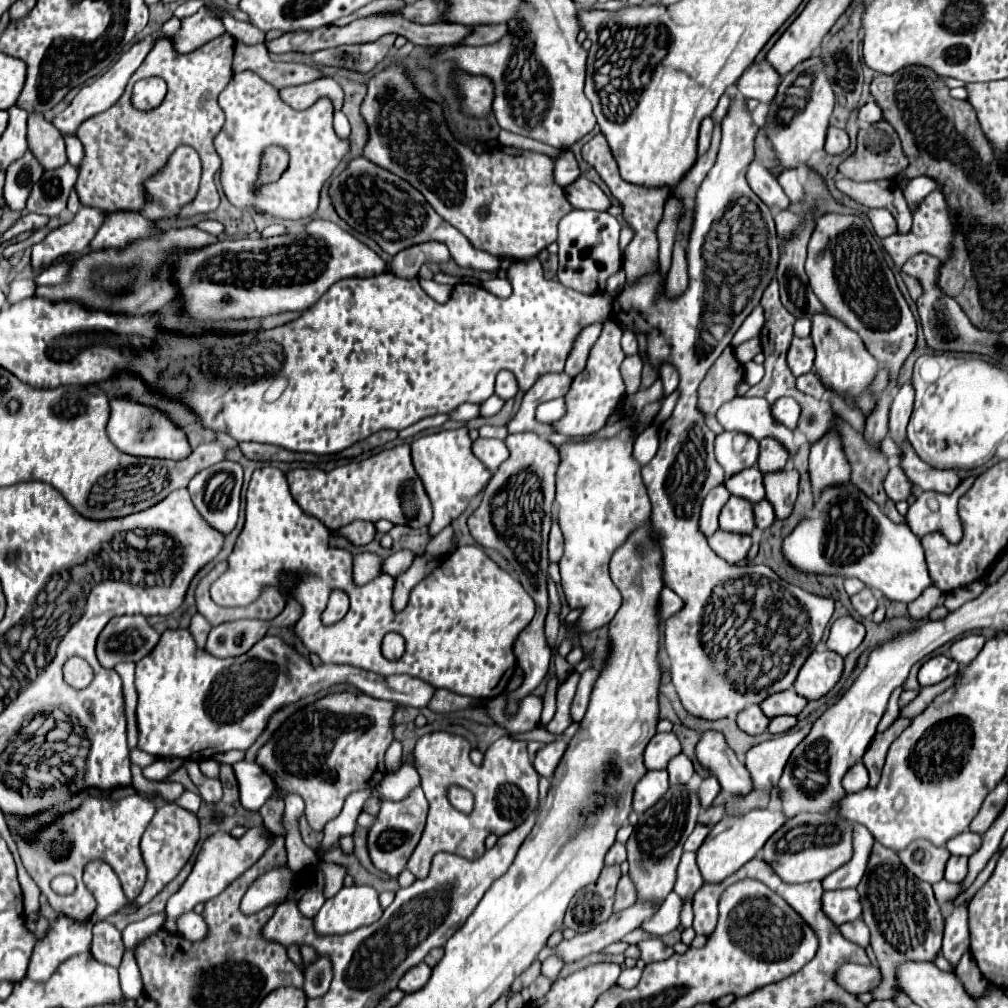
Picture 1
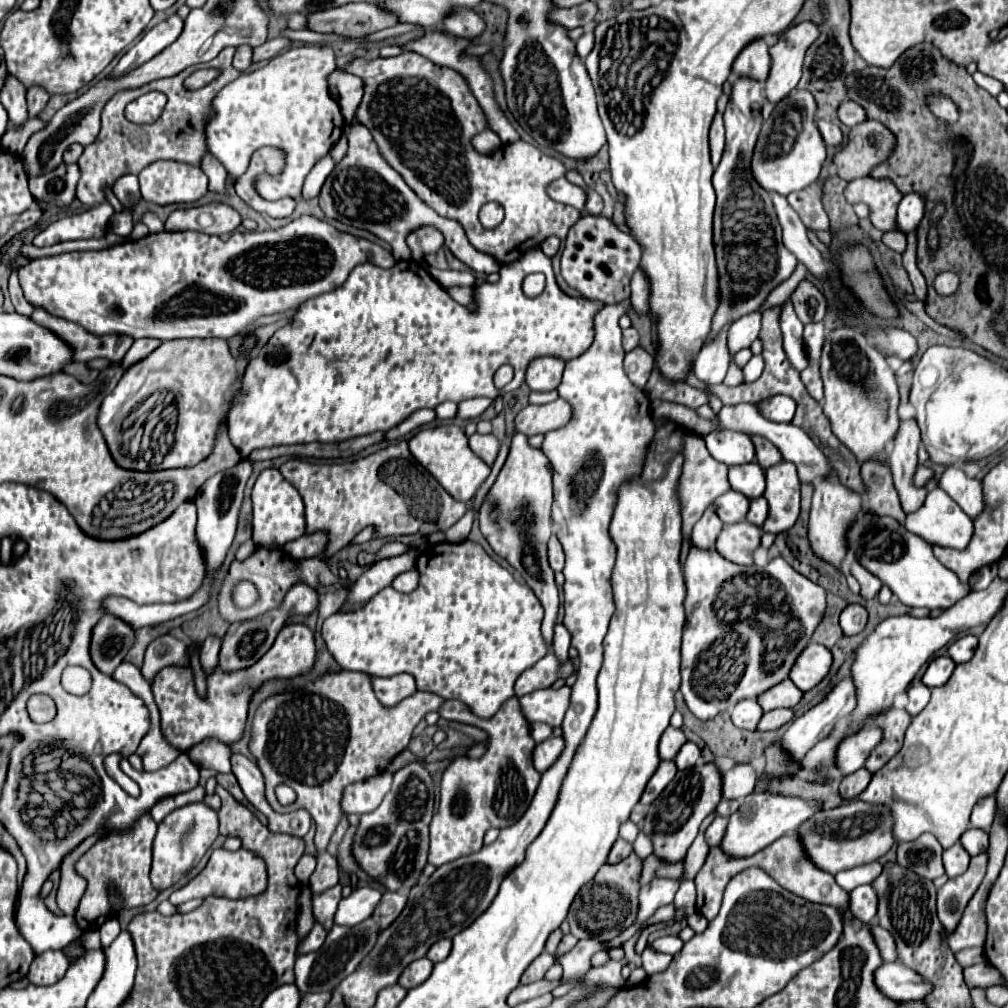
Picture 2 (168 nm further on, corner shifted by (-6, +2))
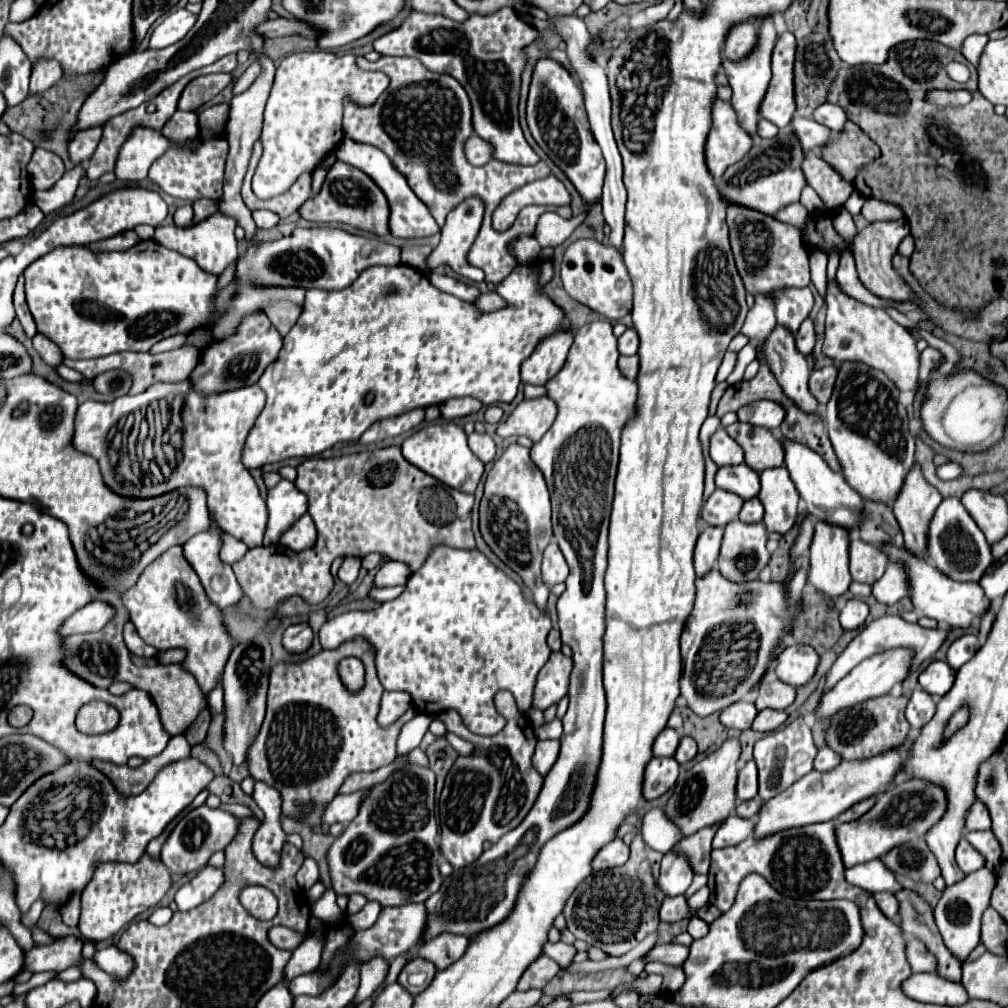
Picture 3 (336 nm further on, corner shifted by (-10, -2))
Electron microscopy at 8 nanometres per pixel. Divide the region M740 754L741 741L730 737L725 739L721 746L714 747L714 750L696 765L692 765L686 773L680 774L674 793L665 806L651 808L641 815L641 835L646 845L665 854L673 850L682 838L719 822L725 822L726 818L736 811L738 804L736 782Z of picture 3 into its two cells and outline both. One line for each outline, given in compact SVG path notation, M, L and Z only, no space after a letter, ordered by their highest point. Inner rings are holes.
M736 737L725 739L721 746L714 750L686 773L679 776L673 795L663 807L666 816L678 825L680 835L686 838L701 829L725 822L726 818L736 811L738 804L736 782L738 777L737 763L740 760L741 741Z
M662 807L642 813L641 835L646 845L660 853L668 853L683 838L678 825L666 816Z

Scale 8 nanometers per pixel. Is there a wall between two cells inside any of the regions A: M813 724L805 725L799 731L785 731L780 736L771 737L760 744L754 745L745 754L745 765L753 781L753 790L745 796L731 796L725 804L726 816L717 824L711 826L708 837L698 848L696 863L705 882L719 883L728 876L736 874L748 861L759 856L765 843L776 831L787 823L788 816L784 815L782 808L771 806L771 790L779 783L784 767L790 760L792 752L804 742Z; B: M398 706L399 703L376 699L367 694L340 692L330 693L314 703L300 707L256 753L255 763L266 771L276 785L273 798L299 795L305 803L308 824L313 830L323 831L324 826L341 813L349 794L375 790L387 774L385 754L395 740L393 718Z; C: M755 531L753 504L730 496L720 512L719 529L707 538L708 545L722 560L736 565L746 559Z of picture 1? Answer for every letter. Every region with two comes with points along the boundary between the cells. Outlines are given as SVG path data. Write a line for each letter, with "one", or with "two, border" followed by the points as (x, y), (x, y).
A: two, border (770, 806), (751, 807), (743, 814), (727, 814)
B: one
C: two, border (719, 529), (736, 532), (753, 535)

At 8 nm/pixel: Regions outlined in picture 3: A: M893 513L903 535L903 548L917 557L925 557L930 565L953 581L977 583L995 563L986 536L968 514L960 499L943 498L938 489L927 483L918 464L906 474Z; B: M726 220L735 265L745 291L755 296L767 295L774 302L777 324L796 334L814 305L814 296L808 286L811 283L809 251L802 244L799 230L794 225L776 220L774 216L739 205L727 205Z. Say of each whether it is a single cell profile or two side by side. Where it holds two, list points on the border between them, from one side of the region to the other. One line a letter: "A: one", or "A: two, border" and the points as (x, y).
A: two, border (943, 498), (930, 517), (926, 532), (925, 556)
B: two, border (808, 287), (778, 288), (765, 294)

